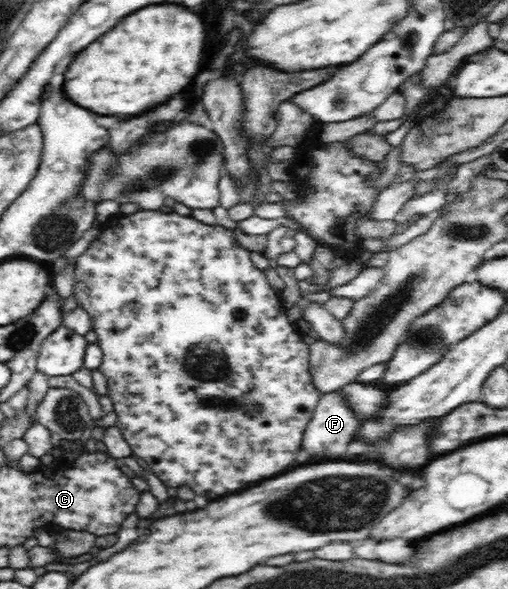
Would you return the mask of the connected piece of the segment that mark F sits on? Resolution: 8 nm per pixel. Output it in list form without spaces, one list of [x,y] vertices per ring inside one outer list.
[[[338,390],[323,394],[316,404],[309,424],[306,425],[305,435],[302,436],[299,461],[302,461],[304,457],[312,461],[314,457],[316,459],[336,459],[342,453],[347,455],[347,447],[352,442],[350,439],[355,437],[358,430],[358,421],[351,407],[342,398],[342,392]]]

